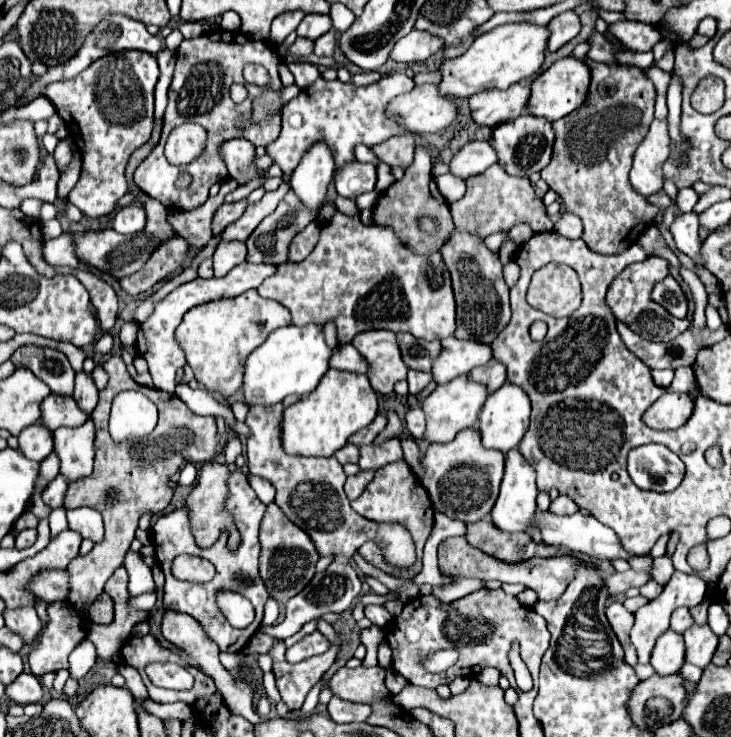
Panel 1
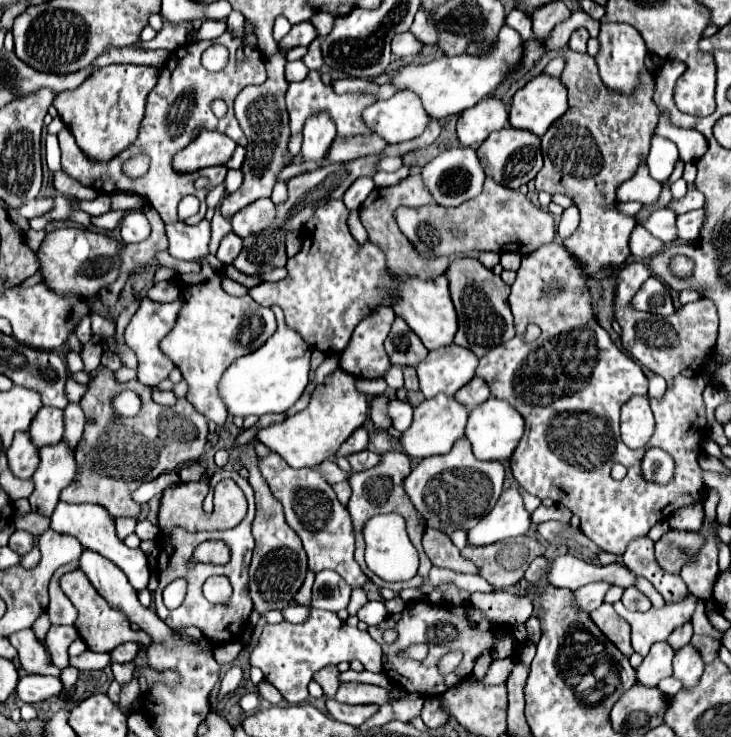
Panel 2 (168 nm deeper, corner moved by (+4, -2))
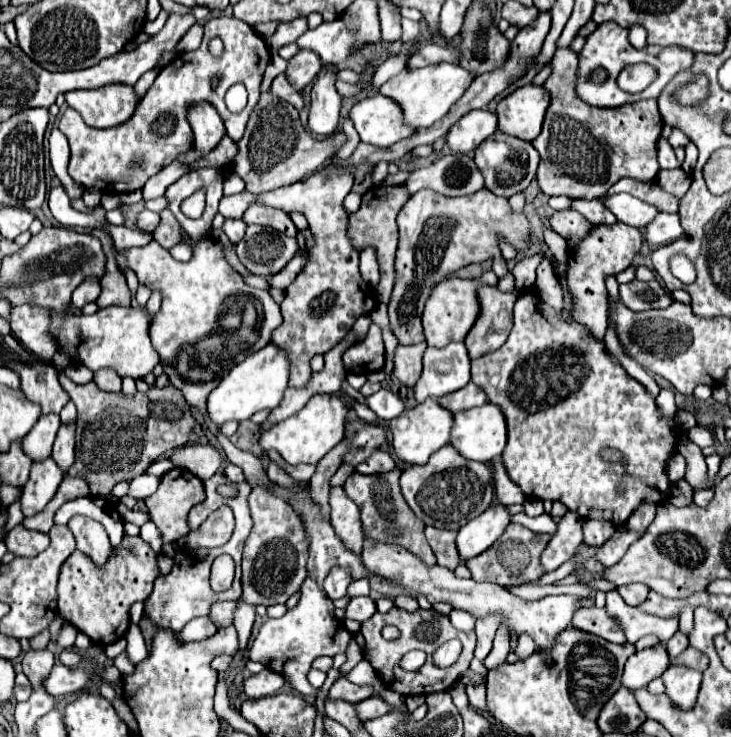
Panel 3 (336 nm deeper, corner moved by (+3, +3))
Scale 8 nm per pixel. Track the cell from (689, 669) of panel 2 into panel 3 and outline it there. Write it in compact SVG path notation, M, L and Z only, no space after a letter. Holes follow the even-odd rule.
M673 664L665 670L661 676L667 688L667 696L677 704L679 708L687 710L697 700L697 692L701 686L701 672L695 668L687 668L683 664Z

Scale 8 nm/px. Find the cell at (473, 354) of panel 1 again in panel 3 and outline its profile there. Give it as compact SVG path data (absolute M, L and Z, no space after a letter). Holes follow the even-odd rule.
M451 342L445 348L427 346L423 356L423 374L415 384L417 402L461 390L471 380L469 362L463 342Z

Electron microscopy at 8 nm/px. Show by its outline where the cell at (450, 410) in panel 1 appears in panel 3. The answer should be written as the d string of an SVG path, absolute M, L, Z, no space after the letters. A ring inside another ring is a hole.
M427 398L425 402L417 404L411 410L405 410L405 414L393 418L393 420L381 420L367 406L354 401L352 407L355 409L357 416L371 424L377 424L391 430L393 434L393 448L397 456L407 462L407 464L425 464L433 452L443 448L449 438L451 438L451 428L453 428L453 414L443 408L435 398Z

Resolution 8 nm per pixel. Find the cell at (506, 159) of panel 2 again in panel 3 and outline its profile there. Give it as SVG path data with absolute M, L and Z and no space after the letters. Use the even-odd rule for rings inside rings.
M497 132L489 136L481 146L477 146L475 164L485 178L485 188L497 196L509 198L517 192L523 192L529 186L529 182L535 178L535 172L539 166L539 152L527 140Z

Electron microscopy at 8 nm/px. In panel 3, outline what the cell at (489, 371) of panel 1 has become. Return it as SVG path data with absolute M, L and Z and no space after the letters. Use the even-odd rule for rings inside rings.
M469 382L465 388L439 398L439 402L441 402L441 406L445 406L451 412L461 412L461 410L469 410L469 408L485 404L487 396L477 384Z

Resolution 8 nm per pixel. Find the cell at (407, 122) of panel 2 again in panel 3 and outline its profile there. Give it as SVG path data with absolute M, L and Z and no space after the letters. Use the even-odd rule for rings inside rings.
M375 90L371 96L355 102L351 108L351 120L361 136L361 142L373 146L391 146L403 138L409 138L415 130L405 124L401 106Z

